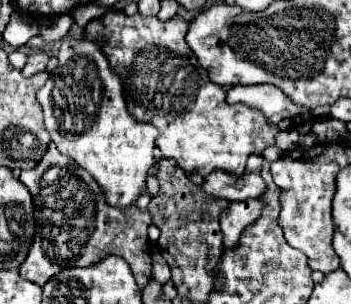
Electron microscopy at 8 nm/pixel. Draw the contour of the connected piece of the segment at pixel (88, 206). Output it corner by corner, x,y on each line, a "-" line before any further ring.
50,144
44,158
32,170
24,170
20,174
20,182
32,194
34,220
36,220
36,236
32,238
32,246
24,264
20,266
20,276
24,280
44,286
56,272
64,268
72,266
86,268
114,254
128,262
136,278
136,284
144,288
152,276
152,260
148,252
148,226
152,224
150,212
140,210
136,204
130,204
128,210
112,208
104,200
104,192
88,172
78,174
80,178
84,176
84,184
70,184
70,188
68,184
66,188
42,188
40,186
42,174
52,166
68,170
76,168
72,158
62,156
56,150
56,146

